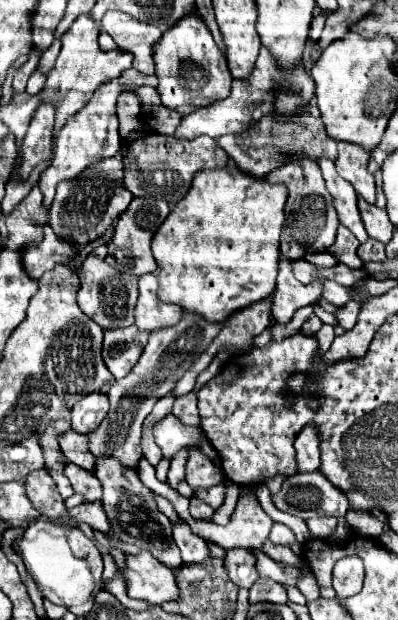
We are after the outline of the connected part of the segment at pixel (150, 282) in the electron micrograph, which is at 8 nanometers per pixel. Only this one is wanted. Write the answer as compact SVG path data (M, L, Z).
M147 274L139 278L139 300L135 306L137 328L143 332L155 332L161 328L175 326L183 312L173 304L163 304L157 298L157 280L155 274Z

